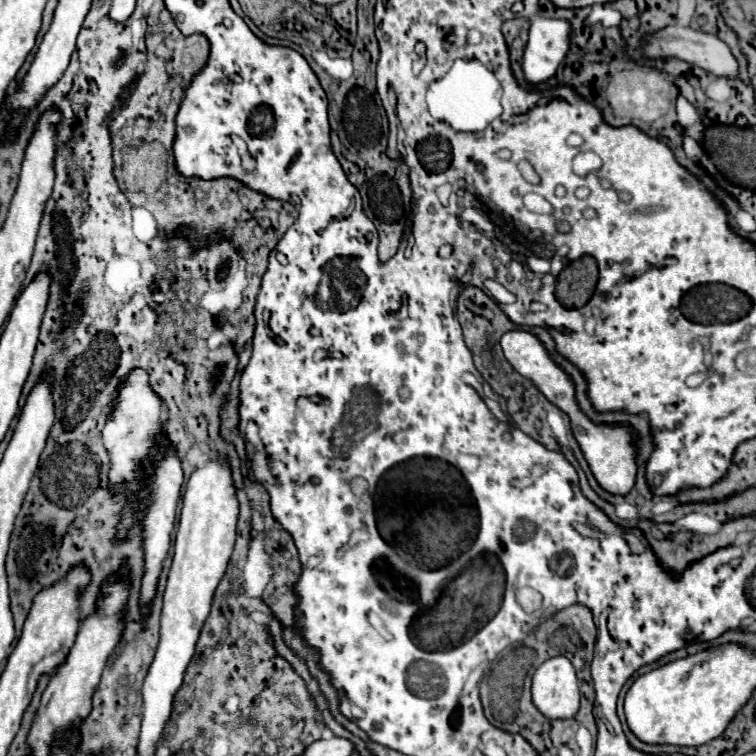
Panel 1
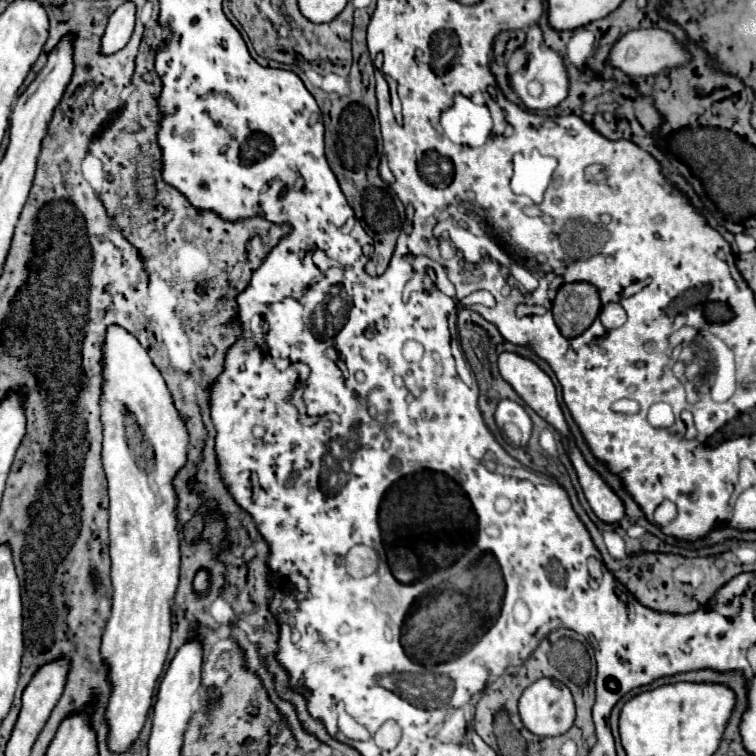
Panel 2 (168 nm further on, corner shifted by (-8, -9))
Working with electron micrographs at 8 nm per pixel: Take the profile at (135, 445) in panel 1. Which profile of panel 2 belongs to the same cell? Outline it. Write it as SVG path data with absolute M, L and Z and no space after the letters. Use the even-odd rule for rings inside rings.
M108 324L102 344L102 394L100 394L100 422L102 422L102 464L108 478L110 492L110 556L112 556L112 616L102 636L100 656L108 666L108 682L112 686L106 724L108 748L116 754L126 752L140 736L148 712L152 708L154 688L164 670L170 644L170 600L178 586L180 570L180 538L176 520L176 496L172 488L174 474L186 464L188 432L178 416L170 390L162 374L150 360L136 336L118 324Z

